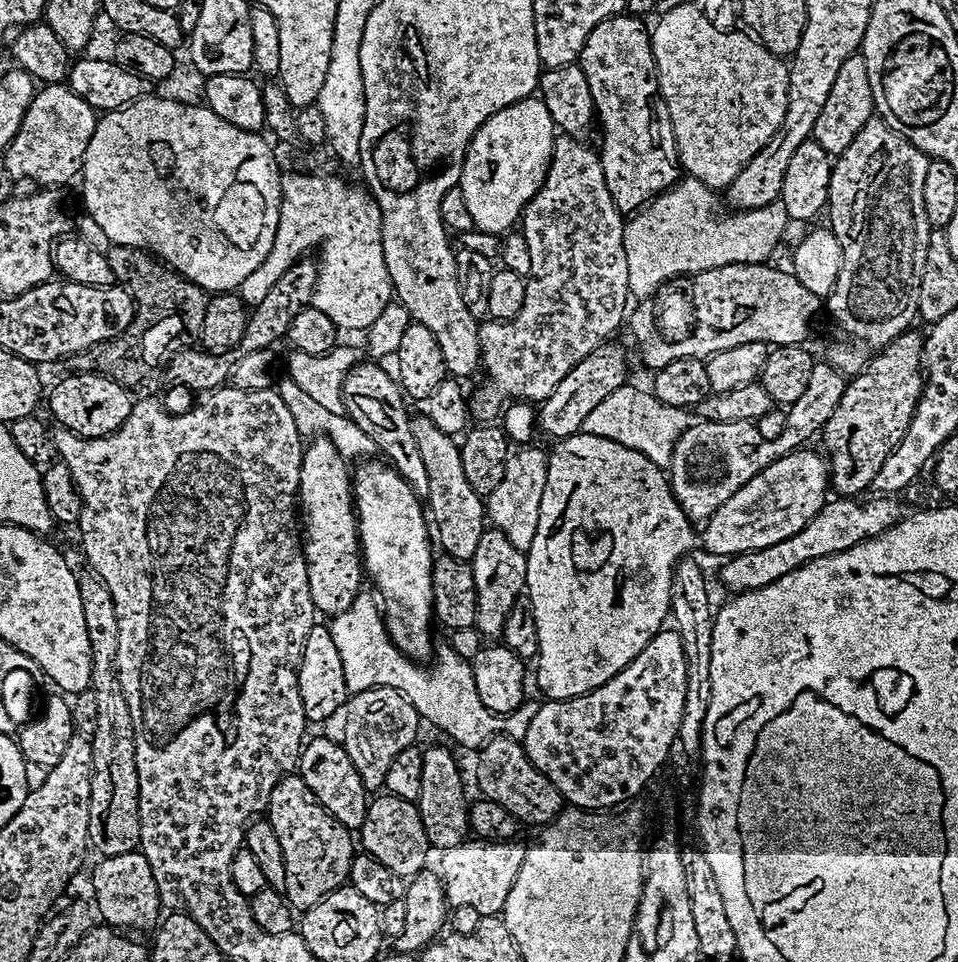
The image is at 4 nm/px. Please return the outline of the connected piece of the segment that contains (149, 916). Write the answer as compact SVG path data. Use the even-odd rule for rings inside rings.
M140 851L130 854L120 854L103 857L100 864L92 872L92 890L94 892L94 903L97 915L102 916L103 923L117 930L131 932L130 930L151 931L157 927L162 914L160 895L158 894L157 883L154 881L154 874L150 868L149 860Z

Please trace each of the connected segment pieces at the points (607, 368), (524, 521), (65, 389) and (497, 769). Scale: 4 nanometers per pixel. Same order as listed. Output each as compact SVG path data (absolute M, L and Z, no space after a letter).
M612 342L600 345L590 355L587 355L582 362L576 363L574 369L570 370L570 373L566 374L566 377L562 378L562 382L554 388L553 394L550 394L539 405L540 413L536 416L537 426L550 437L550 440L564 439L568 436L576 435L577 432L583 429L584 422L590 411L594 410L595 406L598 406L607 395L612 394L614 390L627 383L627 372L628 364L623 350L618 346L612 345Z
M520 448L509 455L502 482L486 498L486 520L497 528L520 552L527 553L538 530L538 518L542 510L542 494L546 490L548 458L536 448Z
M92 372L66 377L53 390L52 397L48 400L48 408L56 419L55 423L61 428L79 436L108 436L118 431L126 422L134 400L133 397L128 397L129 389L119 379Z
M505 735L493 736L483 748L479 749L477 756L480 756L476 760L476 784L480 787L479 795L490 802L498 802L498 806L502 806L502 810L510 810L510 814L514 814L514 818L518 818L521 825L540 824L539 826L547 826L561 812L565 811L566 801L563 794L556 789L554 782L550 782L550 778L546 778L546 774L542 774L528 761L521 741L511 740Z

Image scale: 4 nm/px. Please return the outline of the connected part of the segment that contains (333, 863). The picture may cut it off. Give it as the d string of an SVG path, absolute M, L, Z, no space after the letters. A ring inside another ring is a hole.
M299 774L281 778L270 794L266 819L278 834L278 846L282 846L282 858L286 866L286 882L283 891L293 909L303 910L322 902L326 894L345 887L352 865L353 833L344 828L314 798L310 786Z

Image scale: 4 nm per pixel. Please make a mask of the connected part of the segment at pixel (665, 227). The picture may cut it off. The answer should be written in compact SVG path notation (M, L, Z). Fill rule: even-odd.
M684 178L625 223L628 290L633 297L651 298L665 280L685 274L697 274L732 263L763 264L769 259L767 256L784 236L784 226L790 222L784 205L777 202L728 214L732 216L716 216L712 196L713 189L697 180Z

